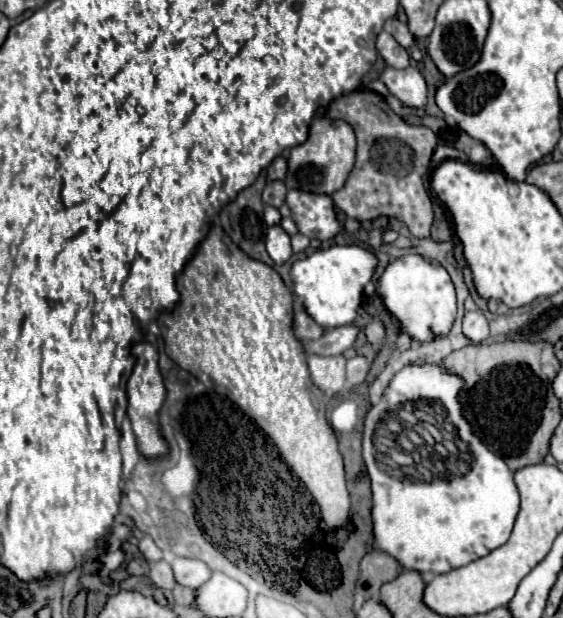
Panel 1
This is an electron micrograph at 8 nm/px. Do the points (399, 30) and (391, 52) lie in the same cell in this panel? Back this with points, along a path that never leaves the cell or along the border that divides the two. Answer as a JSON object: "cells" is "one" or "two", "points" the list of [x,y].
{"cells":"two","points":[[383,30],[391,33],[392,37],[404,49],[410,51]]}

